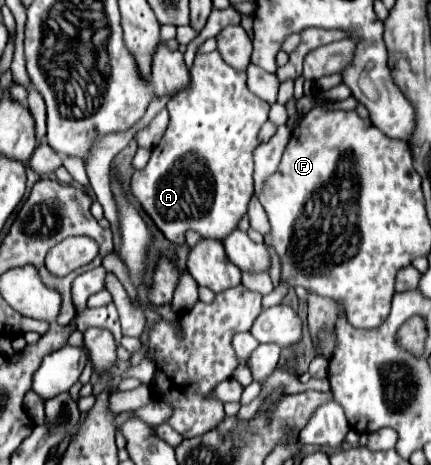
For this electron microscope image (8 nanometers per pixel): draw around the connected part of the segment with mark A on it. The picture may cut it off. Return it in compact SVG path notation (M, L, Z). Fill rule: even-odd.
M218 52L196 56L190 78L188 88L180 90L166 106L170 124L156 150L152 150L146 168L132 174L132 194L164 236L176 244L184 242L186 230L196 230L208 238L224 238L226 232L238 226L254 194L254 150L260 144L258 132L270 112L270 106L246 88L246 72L232 70L232 66L220 60Z

